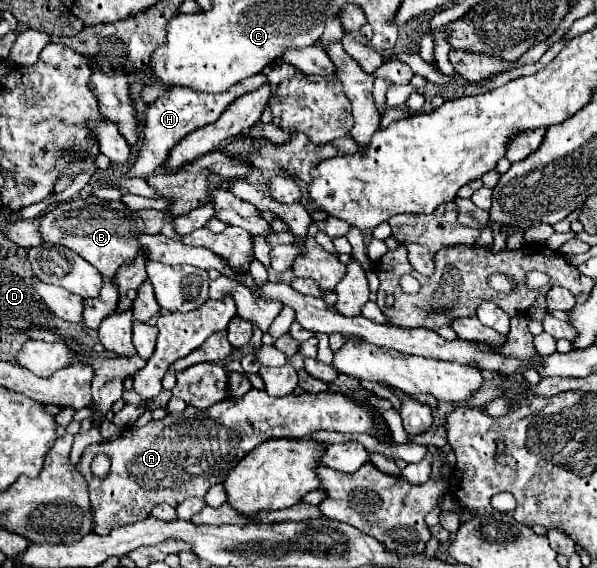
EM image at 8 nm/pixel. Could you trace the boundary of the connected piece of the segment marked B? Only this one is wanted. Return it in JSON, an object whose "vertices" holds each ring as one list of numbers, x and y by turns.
{"vertices":[[97,196,73,198,71,202,61,202,49,214,41,216,41,236,45,242,61,244,77,252,81,258,91,262,101,276,113,278,117,268,131,262,139,252,139,236,145,234,145,224,141,216,127,208,121,200,99,200]]}

